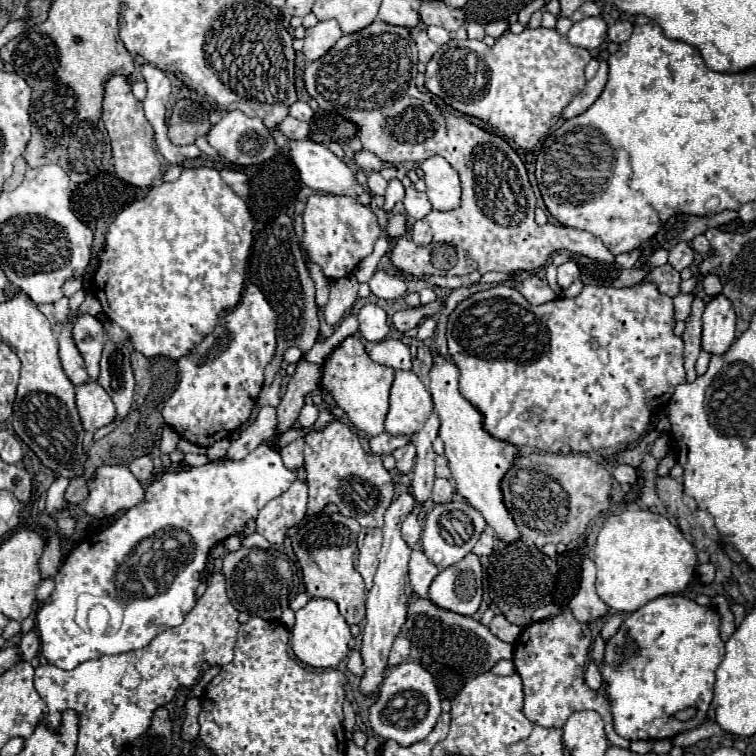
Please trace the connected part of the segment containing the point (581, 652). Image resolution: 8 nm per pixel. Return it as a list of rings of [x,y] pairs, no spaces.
[[[563,612],[553,620],[547,620],[545,624],[537,622],[527,626],[519,636],[519,642],[515,644],[515,652],[513,652],[515,670],[523,680],[523,714],[539,726],[553,728],[553,726],[563,726],[567,718],[577,710],[595,710],[601,714],[605,722],[609,744],[619,748],[629,748],[629,740],[621,738],[613,730],[609,700],[593,692],[585,684],[583,674],[589,662],[589,648],[591,648],[591,630],[587,624],[577,622],[571,612]]]

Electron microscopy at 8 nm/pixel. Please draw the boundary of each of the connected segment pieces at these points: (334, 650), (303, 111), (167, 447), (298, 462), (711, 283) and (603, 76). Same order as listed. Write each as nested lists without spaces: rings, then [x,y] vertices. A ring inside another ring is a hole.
[[[309,600],[305,608],[297,610],[297,620],[291,630],[291,648],[295,656],[313,668],[335,668],[349,654],[349,624],[339,614],[333,600]]]
[[[295,102],[293,106],[291,106],[291,110],[289,110],[289,114],[293,116],[293,118],[297,118],[297,120],[311,120],[311,116],[313,116],[313,110],[309,108],[309,104],[305,104],[305,102]]]
[[[165,426],[163,428],[163,438],[161,438],[161,452],[171,454],[177,448],[177,442],[179,442],[179,436],[169,426]]]
[[[297,438],[281,448],[281,458],[289,470],[299,470],[303,466],[303,438]]]
[[[707,274],[705,280],[703,280],[703,288],[705,288],[705,292],[709,296],[719,294],[721,292],[721,280],[719,280],[719,276],[717,274]]]
[[[601,62],[601,66],[599,66],[595,78],[589,80],[589,82],[585,84],[585,88],[563,108],[561,118],[563,118],[563,120],[569,120],[569,118],[575,118],[575,116],[583,114],[583,112],[599,98],[599,94],[601,94],[603,88],[605,88],[605,82],[607,82],[607,62]]]

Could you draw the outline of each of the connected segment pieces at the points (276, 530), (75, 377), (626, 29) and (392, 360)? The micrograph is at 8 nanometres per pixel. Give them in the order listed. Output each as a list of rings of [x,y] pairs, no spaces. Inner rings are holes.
[[[295,480],[285,494],[273,498],[259,510],[257,532],[265,535],[271,544],[283,544],[287,530],[305,518],[307,508],[307,482]]]
[[[65,322],[59,328],[59,358],[61,358],[61,364],[63,364],[67,378],[75,386],[79,386],[79,384],[85,384],[89,380],[89,376],[87,376],[87,370],[85,370],[83,356],[79,354],[77,346],[73,342],[71,330],[73,330],[73,322]]]
[[[617,22],[617,24],[613,24],[613,26],[607,30],[607,36],[609,36],[611,42],[621,44],[621,42],[625,42],[625,40],[631,36],[631,28],[633,28],[631,22]]]
[[[381,340],[371,350],[369,356],[373,362],[389,366],[393,370],[409,370],[411,368],[411,354],[409,348],[401,340]]]

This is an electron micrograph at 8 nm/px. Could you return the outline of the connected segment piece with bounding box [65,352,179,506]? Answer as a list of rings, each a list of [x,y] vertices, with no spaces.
[[[135,352],[135,358],[131,358],[131,364],[133,364],[133,374],[135,374],[135,398],[133,398],[133,404],[131,404],[131,410],[129,410],[129,416],[111,432],[107,434],[105,438],[97,440],[91,450],[89,450],[89,460],[85,462],[85,476],[83,478],[75,478],[67,492],[65,492],[65,500],[67,504],[83,504],[85,502],[85,492],[87,492],[87,486],[85,486],[85,478],[101,464],[123,464],[123,466],[129,466],[131,460],[139,458],[139,456],[145,456],[153,450],[155,442],[157,442],[157,434],[159,434],[159,428],[165,424],[163,418],[161,418],[161,408],[163,408],[163,402],[173,394],[177,382],[179,382],[179,376],[177,376],[177,362],[171,360],[171,358],[163,358],[163,356],[157,356],[157,358],[145,358],[143,354]]]

